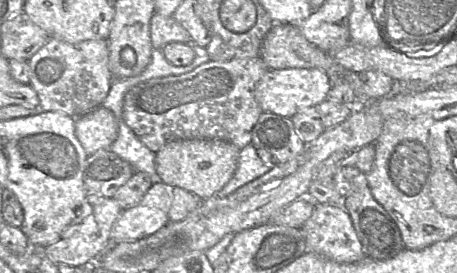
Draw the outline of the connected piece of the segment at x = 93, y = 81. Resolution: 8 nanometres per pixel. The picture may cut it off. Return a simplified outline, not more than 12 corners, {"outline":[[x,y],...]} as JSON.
{"outline":[[50,38],[28,61],[42,112],[78,118],[113,82],[107,39]]}

